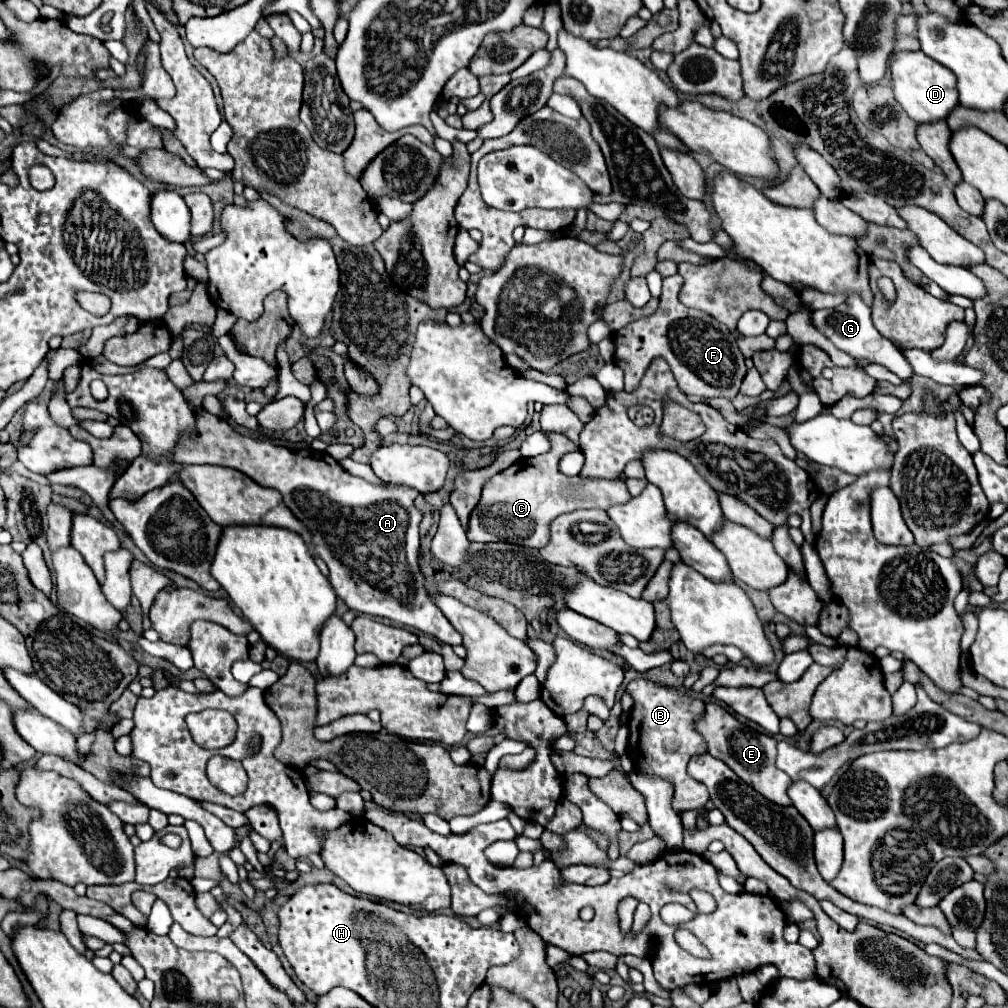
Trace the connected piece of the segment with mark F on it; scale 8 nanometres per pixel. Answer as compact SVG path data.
M680 274L664 278L658 310L651 316L634 320L628 326L612 332L616 346L614 364L624 370L624 390L634 392L640 386L640 380L644 378L652 360L664 358L672 368L678 388L686 396L732 400L738 394L740 382L746 374L744 356L736 346L736 338L724 324L716 322L712 316L700 310L690 310L678 302L682 282L684 280Z

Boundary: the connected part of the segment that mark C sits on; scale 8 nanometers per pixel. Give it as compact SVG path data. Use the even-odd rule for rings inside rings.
M548 434L552 438L552 450L548 454L536 456L536 458L520 458L516 464L512 464L510 468L506 468L504 472L492 476L484 490L482 490L482 498L476 506L476 512L472 512L470 518L470 528L468 528L468 538L472 542L494 542L494 540L502 540L502 542L512 542L512 544L520 544L520 546L528 546L528 548L542 548L550 542L550 524L560 514L566 512L574 512L580 508L602 508L608 510L610 506L616 504L626 504L632 496L624 484L624 480L588 480L584 482L582 478L574 476L568 478L564 474L560 474L558 470L558 460L560 456L568 452L578 450L576 445L562 434Z

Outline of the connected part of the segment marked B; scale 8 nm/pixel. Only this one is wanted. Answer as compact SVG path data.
M642 678L632 680L626 686L626 692L634 700L628 718L630 738L626 750L628 758L634 764L634 770L670 782L674 786L672 808L677 813L704 808L708 802L708 790L704 784L692 780L686 772L686 766L692 756L708 752L706 740L696 730L696 722L704 716L704 702L698 698L680 696L676 690L662 688Z

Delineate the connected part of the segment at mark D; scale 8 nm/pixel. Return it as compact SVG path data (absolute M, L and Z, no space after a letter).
M898 52L890 60L892 72L892 90L900 106L908 112L908 116L918 124L932 124L938 120L946 120L948 114L960 104L956 76L928 58L924 52Z

